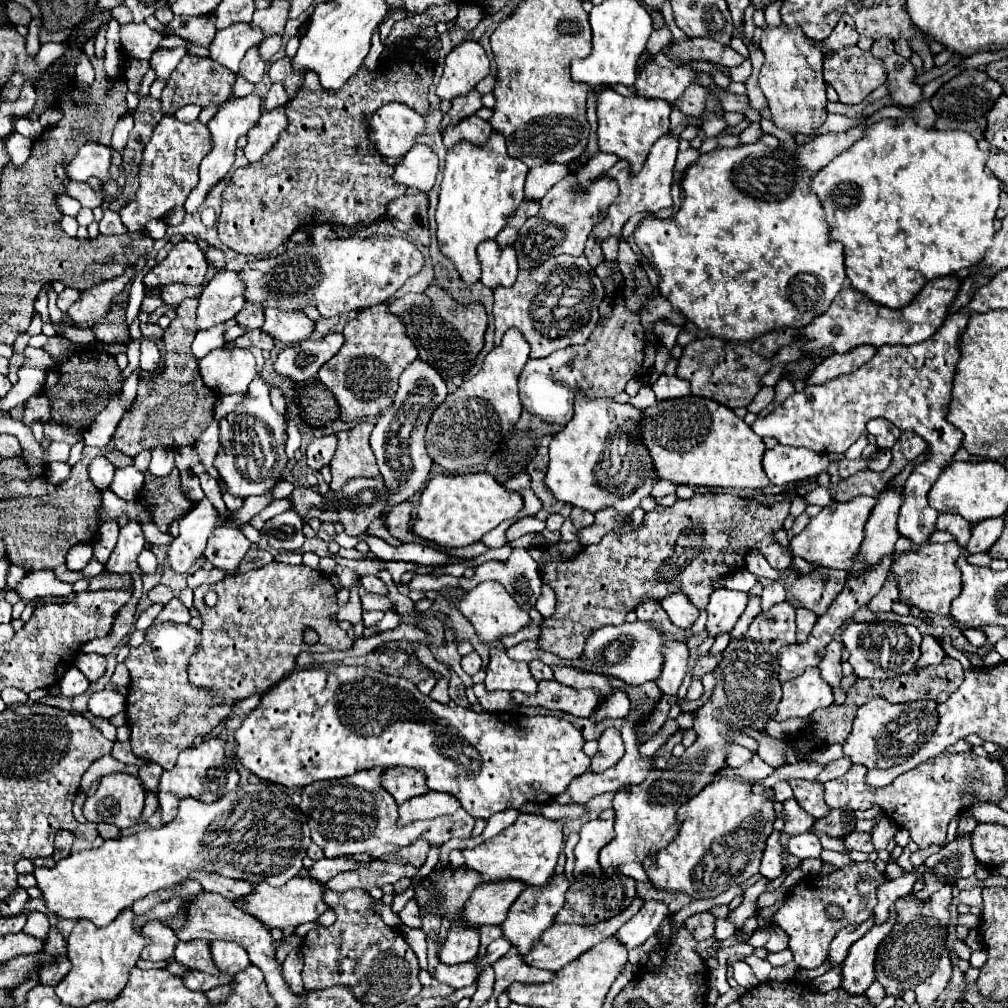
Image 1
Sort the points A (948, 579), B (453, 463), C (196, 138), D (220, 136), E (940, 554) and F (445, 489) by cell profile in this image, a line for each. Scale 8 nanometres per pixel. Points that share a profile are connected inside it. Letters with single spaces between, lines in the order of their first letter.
A E
B
C
D
F

